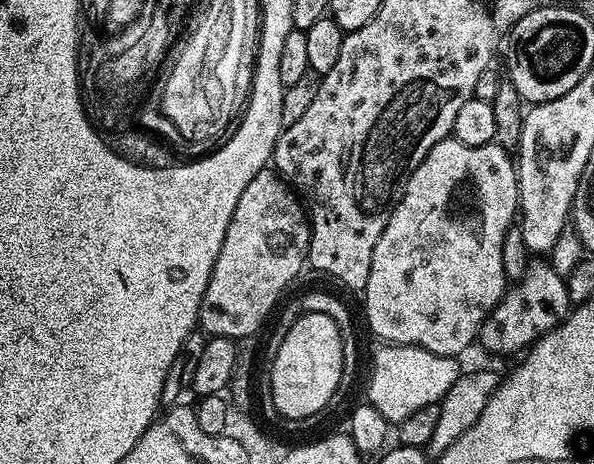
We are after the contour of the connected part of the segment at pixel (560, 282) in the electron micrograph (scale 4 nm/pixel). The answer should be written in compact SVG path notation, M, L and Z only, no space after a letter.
M528 262L523 276L517 280L517 285L508 286L503 292L503 298L486 312L483 322L479 325L478 346L483 346L495 355L511 355L519 350L522 352L563 322L571 306L572 301L564 276L555 272L550 262Z

